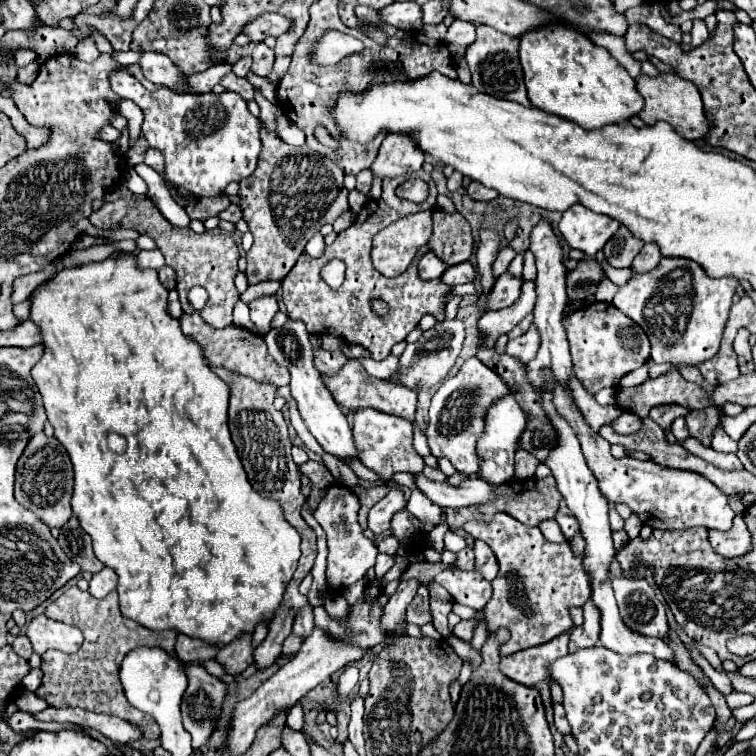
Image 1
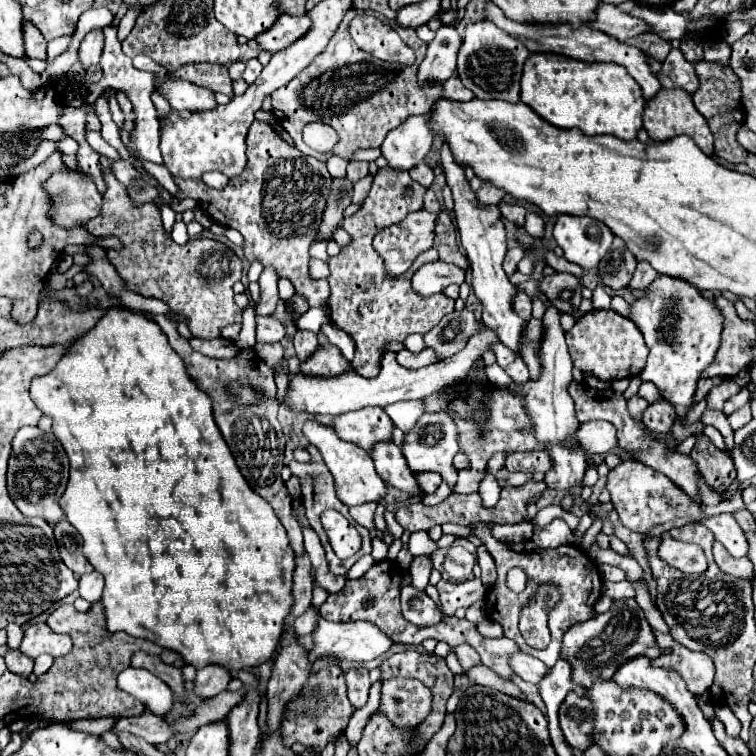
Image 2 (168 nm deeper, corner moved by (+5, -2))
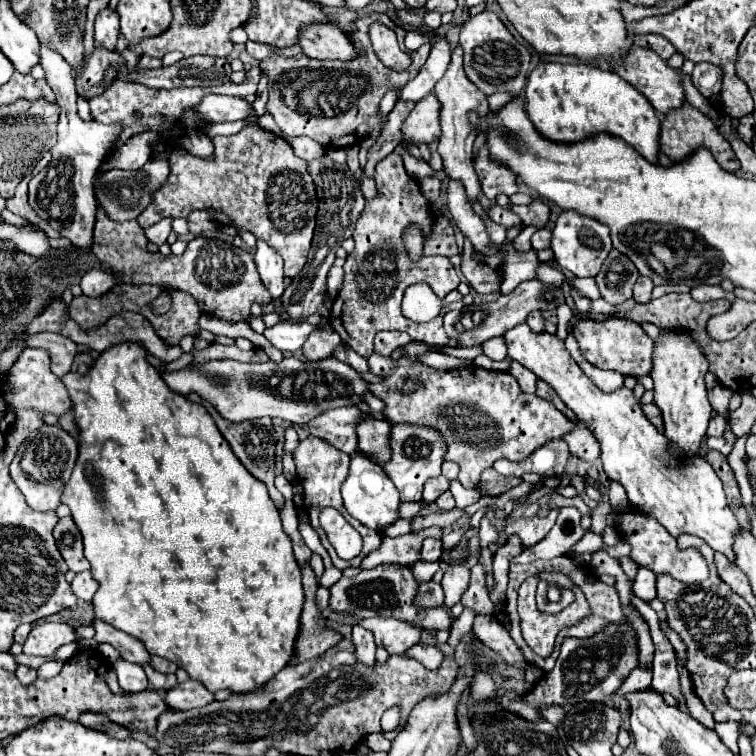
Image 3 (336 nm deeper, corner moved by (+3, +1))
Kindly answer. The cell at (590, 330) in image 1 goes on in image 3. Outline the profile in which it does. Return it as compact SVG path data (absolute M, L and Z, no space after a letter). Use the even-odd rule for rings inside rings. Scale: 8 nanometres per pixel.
M608 318L604 322L596 320L580 320L572 328L574 338L578 340L582 356L602 368L602 370L614 370L620 372L622 376L644 376L652 370L652 338L640 328L640 324L632 324L632 320L618 320L618 318Z

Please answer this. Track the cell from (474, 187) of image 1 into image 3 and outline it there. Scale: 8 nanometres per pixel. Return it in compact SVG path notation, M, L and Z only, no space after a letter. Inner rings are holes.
M486 146L474 158L474 168L476 168L476 174L480 178L482 192L484 192L486 198L494 200L498 194L512 196L512 194L518 192L518 188L516 188L516 174L510 172L502 164L494 164L490 160L490 156L488 156Z

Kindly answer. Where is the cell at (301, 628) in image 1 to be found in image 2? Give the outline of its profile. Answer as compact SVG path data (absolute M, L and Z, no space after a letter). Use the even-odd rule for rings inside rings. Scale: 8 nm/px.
M302 553L296 559L296 571L294 571L294 607L292 615L302 615L312 601L312 579L310 579L310 557L308 553Z

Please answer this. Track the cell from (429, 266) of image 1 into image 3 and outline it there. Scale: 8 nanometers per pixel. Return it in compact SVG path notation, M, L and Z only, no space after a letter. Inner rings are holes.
M466 242L466 248L464 248L464 254L462 254L460 272L478 294L490 294L490 292L498 292L500 290L498 274L492 268L484 266L484 264L478 264L472 258L472 244L470 242Z

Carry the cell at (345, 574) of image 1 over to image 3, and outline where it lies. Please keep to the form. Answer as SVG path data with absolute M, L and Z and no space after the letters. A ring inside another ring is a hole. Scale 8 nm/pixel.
M308 436L306 440L302 440L300 442L300 446L292 452L292 456L294 456L294 462L296 462L296 474L298 474L298 480L300 480L300 484L302 484L302 490L304 490L304 508L308 510L308 516L310 516L310 524L314 526L314 530L320 534L320 540L322 540L322 544L324 544L324 548L330 552L330 556L332 556L332 562L334 562L334 566L336 568L340 568L340 570L344 570L344 568L348 568L348 566L360 566L360 562L362 562L362 558L366 556L366 554L370 554L372 550L376 550L378 546L380 546L380 542L382 542L382 538L380 538L380 534L378 534L378 530L370 530L368 526L364 526L364 524L360 524L358 520L354 519L346 508L344 508L344 504L342 504L342 496L340 496L340 484L342 484L342 480L346 478L346 474L348 474L348 460L350 460L350 456L348 454L344 454L344 452L340 452L338 448L332 448L332 444L328 444L326 440L320 440L320 438L316 438L316 436ZM326 506L334 506L336 510L340 510L342 512L342 516L362 534L362 538L364 538L364 550L352 560L352 562L344 562L342 558L338 558L338 554L334 552L334 548L332 548L332 544L328 542L328 538L326 538L326 532L320 528L320 520L318 520L318 514L322 512L322 508L326 508Z

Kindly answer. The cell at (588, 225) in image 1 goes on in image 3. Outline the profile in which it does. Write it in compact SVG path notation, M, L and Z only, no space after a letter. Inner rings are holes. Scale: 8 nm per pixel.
M564 210L558 220L556 226L552 230L552 250L554 250L554 258L556 262L564 268L570 270L574 276L584 278L584 276L596 276L600 272L600 266L604 262L604 258L608 256L608 252L612 250L612 242L610 242L610 232L608 226L600 224L594 218L588 216L580 216L572 210Z

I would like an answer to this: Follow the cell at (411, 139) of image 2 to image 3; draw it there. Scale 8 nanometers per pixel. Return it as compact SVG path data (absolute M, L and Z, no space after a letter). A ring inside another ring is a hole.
M434 94L416 102L416 108L408 114L402 124L402 142L400 146L408 152L410 146L434 144L440 138L440 114L438 100Z

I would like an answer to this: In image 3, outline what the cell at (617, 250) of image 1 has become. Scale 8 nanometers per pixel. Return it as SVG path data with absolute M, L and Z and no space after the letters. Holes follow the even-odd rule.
M612 248L602 264L602 270L596 276L596 282L606 302L620 304L632 296L632 286L636 278L638 270L632 264L632 260L616 248Z

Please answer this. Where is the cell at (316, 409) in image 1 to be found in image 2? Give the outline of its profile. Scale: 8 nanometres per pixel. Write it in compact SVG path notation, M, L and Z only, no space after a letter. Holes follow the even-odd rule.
M308 421L304 423L304 435L308 437L310 443L314 443L320 453L322 453L322 459L324 463L328 465L332 477L334 477L334 487L336 487L336 497L348 505L348 507L354 507L354 505L362 505L362 503L370 503L370 501L376 501L380 503L386 493L388 493L388 487L386 483L378 477L378 473L374 471L374 463L370 459L370 455L360 449L360 447L354 447L352 443L346 443L342 439L338 439L338 435L334 435L334 431L330 431L328 425L322 425L318 421Z

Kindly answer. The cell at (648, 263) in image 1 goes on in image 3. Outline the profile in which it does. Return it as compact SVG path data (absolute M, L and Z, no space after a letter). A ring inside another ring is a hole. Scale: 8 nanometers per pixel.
M640 276L636 280L636 284L634 284L634 298L636 298L636 302L640 302L640 304L648 302L650 294L652 294L652 288L654 288L654 282L648 280L646 276Z

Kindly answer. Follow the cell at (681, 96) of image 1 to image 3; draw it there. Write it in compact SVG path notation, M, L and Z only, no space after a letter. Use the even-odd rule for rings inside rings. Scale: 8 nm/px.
M684 102L680 108L674 108L672 112L666 112L664 114L664 120L660 122L660 150L674 162L680 162L684 160L688 154L692 154L698 146L706 146L716 162L726 168L728 172L736 172L740 168L740 162L730 146L730 142L722 136L722 132L716 128L716 124L706 116L702 114L700 110L696 110L694 106L690 106L688 102Z

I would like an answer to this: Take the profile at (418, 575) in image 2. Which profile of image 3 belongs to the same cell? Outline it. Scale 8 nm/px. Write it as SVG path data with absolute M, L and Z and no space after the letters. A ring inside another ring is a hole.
M426 538L422 544L422 550L420 550L420 560L422 562L436 562L440 558L440 554L442 554L442 542Z

